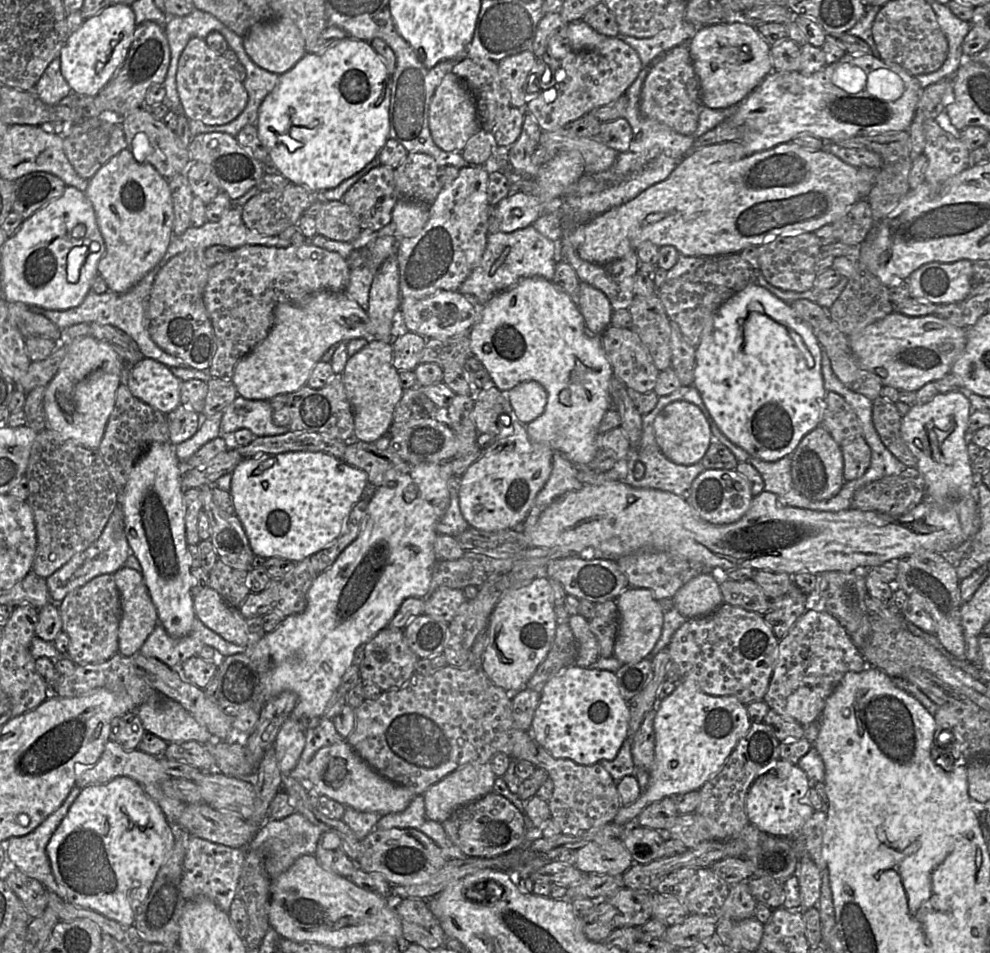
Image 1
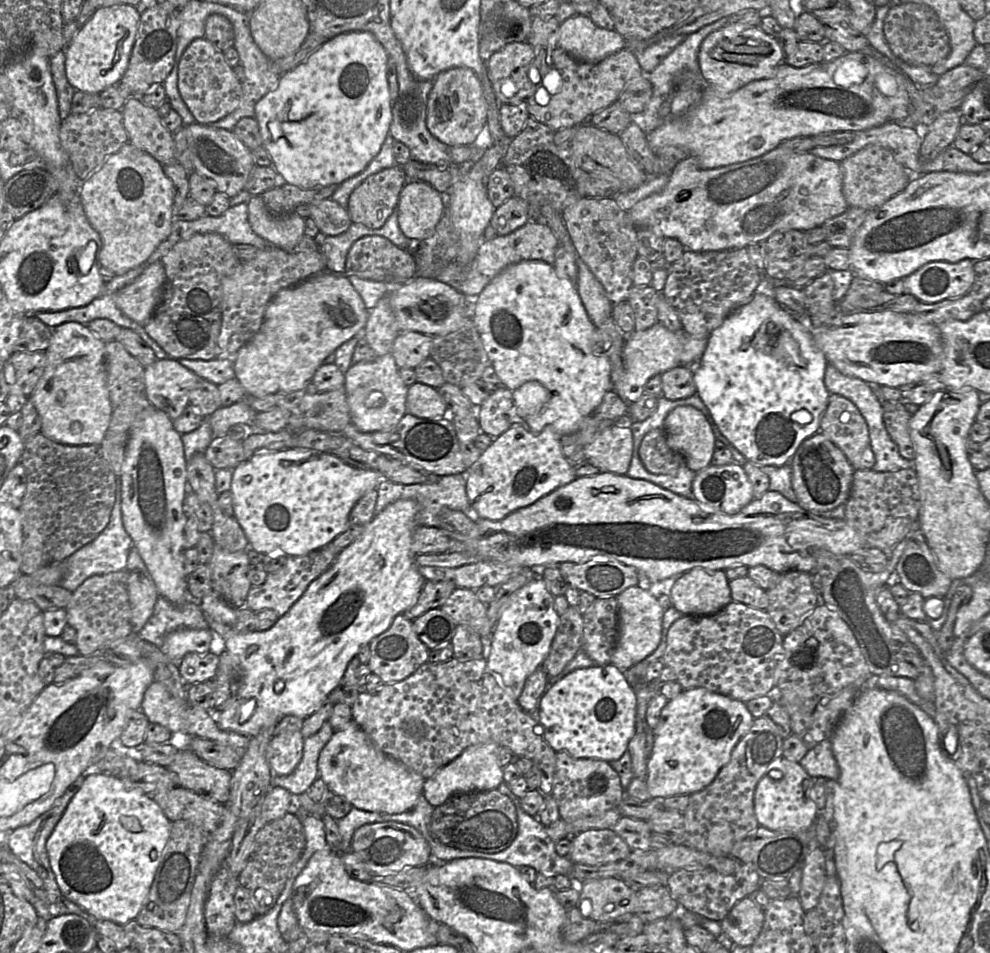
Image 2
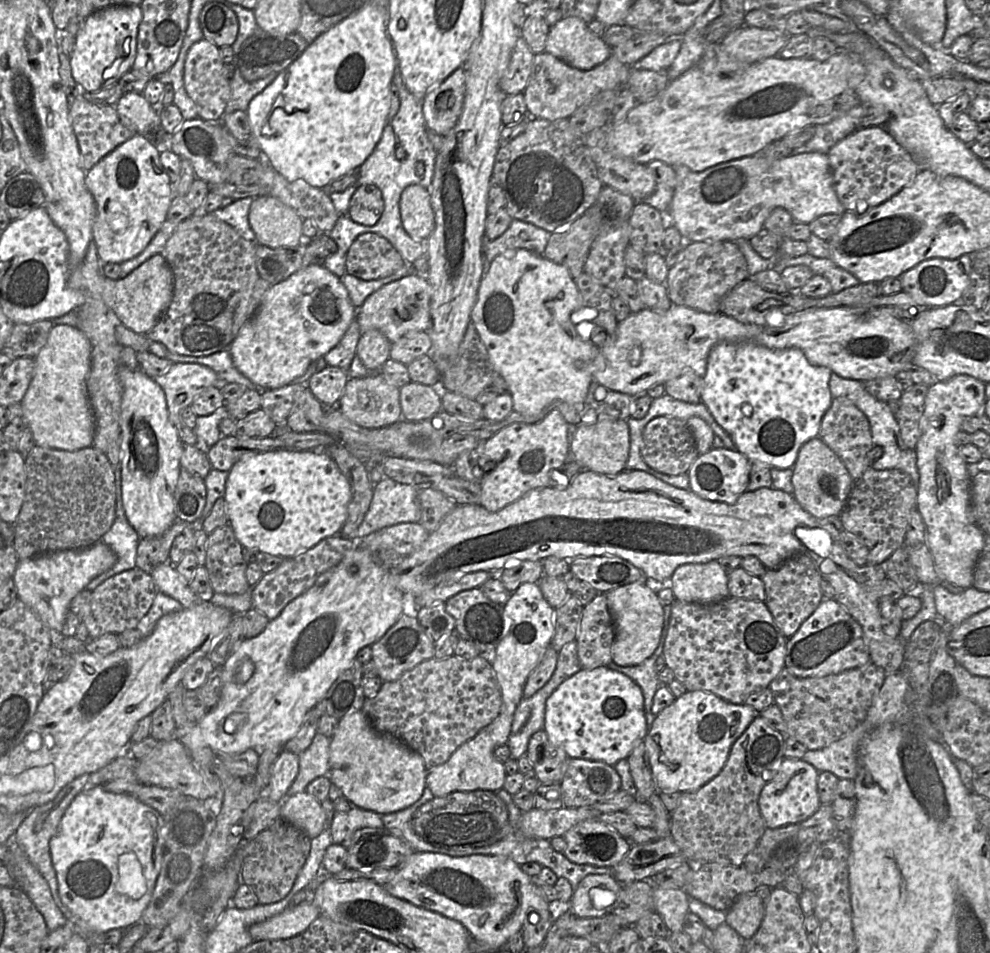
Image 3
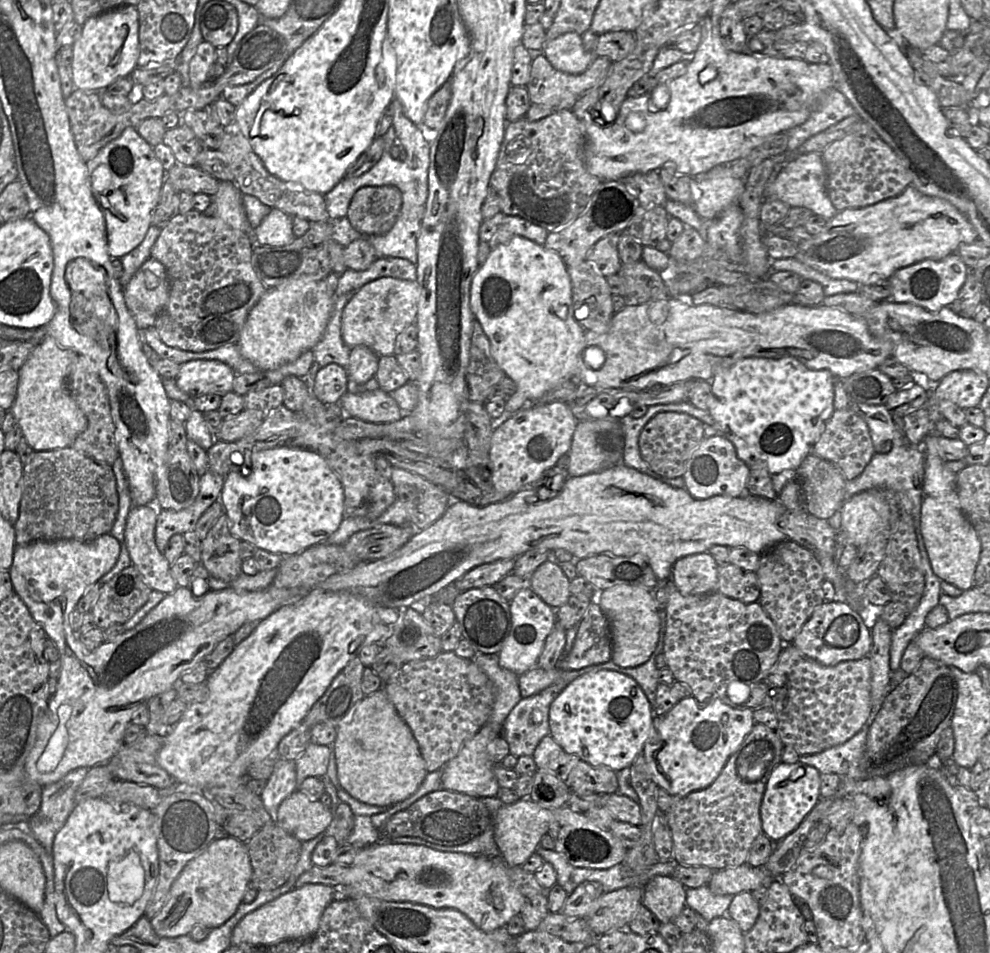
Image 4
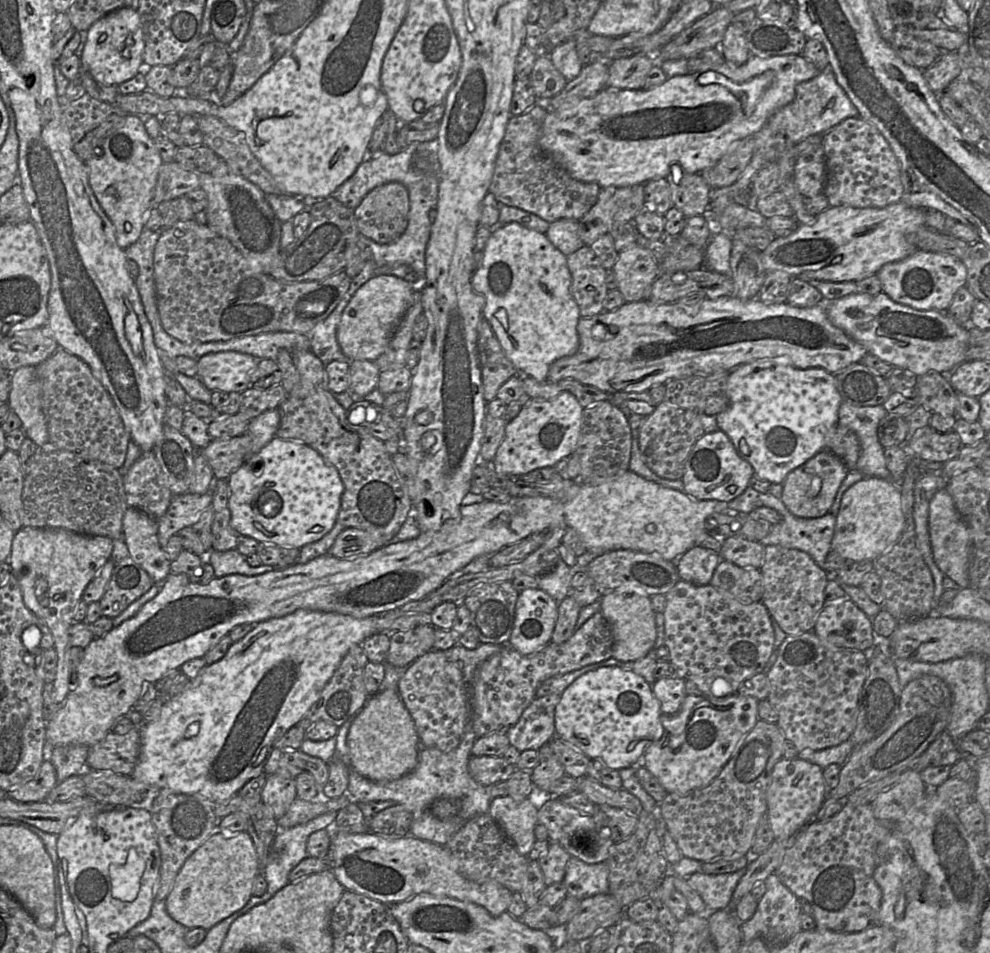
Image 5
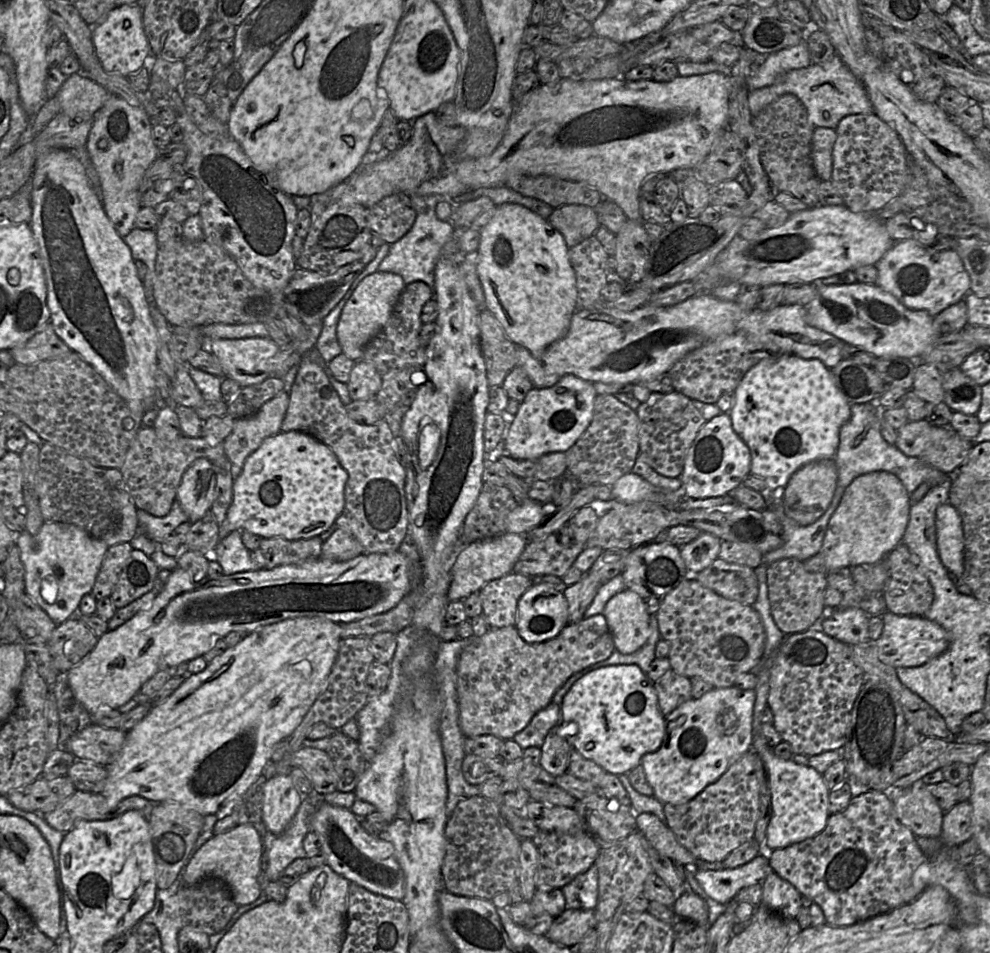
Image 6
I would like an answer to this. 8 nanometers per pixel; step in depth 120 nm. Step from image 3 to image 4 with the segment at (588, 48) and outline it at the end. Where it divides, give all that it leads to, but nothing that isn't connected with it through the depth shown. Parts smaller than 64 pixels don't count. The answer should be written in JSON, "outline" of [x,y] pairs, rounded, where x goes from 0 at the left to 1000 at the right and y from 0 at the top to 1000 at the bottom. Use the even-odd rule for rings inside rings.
{"outline":[[[581,34],[570,35],[553,43],[547,56],[560,71],[573,78],[591,76],[601,60],[591,51],[588,38]]]}

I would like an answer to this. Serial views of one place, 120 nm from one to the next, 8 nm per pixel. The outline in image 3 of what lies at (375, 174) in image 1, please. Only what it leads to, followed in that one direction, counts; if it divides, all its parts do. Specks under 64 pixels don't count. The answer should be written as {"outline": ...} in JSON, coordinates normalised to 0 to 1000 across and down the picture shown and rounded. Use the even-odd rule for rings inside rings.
{"outline":[[[369,193],[356,205],[349,226],[362,235],[377,237],[384,231],[388,217],[385,199],[377,193]]]}

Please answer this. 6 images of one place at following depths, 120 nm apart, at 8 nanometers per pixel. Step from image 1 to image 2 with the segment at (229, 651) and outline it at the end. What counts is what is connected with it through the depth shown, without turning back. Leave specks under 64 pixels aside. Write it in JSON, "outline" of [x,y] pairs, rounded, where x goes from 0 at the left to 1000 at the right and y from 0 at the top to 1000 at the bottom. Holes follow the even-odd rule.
{"outline":[[[161,624],[154,645],[139,665],[162,681],[169,666],[183,660],[211,660],[200,632],[177,635]]]}

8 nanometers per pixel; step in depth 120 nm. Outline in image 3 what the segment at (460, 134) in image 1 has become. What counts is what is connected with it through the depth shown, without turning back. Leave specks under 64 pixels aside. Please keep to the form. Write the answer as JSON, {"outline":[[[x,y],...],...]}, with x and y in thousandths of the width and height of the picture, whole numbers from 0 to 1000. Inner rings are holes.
{"outline":[[[468,71],[461,72],[444,88],[434,93],[426,104],[426,119],[430,133],[445,143],[452,142],[466,122],[470,94],[471,79]]]}

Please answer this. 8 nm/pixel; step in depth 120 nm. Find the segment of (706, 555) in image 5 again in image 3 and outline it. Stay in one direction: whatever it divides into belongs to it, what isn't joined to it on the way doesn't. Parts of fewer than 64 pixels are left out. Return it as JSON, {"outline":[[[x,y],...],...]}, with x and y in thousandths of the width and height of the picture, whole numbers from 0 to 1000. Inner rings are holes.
{"outline":[[[724,588],[690,592],[677,605],[678,619],[688,632],[724,633],[736,626],[734,603]]]}

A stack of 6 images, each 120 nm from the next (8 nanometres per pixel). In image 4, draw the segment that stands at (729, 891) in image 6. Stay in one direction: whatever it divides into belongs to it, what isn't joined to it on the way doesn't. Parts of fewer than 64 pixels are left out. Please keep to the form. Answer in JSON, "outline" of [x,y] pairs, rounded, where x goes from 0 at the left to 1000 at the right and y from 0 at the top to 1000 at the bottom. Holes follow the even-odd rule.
{"outline":[[[715,929],[693,932],[693,950],[715,967],[735,958],[741,939],[722,939]]]}

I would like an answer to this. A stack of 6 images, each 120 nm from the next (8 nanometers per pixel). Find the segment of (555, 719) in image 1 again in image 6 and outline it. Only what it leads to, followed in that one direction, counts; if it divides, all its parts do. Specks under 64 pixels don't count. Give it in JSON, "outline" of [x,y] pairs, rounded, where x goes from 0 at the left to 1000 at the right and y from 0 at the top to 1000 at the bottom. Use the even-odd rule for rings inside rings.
{"outline":[[[641,697],[604,701],[582,715],[566,740],[567,756],[584,761],[583,770],[574,775],[578,785],[622,813],[634,812],[653,790],[665,787],[672,762],[660,717]]]}

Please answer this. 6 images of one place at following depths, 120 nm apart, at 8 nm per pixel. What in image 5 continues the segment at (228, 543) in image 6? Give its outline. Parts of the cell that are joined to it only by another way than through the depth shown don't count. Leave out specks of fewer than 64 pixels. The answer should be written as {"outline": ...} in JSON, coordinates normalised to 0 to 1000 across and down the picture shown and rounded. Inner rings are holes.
{"outline":[[[239,576],[230,578],[211,577],[209,579],[211,580],[211,592],[215,595],[218,607],[234,602],[259,604],[285,597],[266,592],[261,595],[255,595],[249,591],[248,583],[244,582]]]}

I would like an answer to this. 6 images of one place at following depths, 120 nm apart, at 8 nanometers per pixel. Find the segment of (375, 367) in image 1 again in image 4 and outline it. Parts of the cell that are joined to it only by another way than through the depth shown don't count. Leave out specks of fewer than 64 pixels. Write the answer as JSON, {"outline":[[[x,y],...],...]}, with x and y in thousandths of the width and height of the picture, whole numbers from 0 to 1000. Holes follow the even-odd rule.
{"outline":[[[386,407],[356,412],[351,410],[343,425],[356,438],[371,443],[394,444],[405,440],[405,428],[395,412]]]}

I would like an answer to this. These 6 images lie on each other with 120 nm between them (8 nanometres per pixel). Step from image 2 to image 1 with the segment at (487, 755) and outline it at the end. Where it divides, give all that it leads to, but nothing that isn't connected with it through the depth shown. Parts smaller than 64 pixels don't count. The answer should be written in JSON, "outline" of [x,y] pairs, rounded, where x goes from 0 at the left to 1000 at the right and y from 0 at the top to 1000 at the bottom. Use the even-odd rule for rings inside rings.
{"outline":[[[494,800],[464,805],[426,833],[431,857],[447,864],[462,848],[496,832],[501,816]]]}

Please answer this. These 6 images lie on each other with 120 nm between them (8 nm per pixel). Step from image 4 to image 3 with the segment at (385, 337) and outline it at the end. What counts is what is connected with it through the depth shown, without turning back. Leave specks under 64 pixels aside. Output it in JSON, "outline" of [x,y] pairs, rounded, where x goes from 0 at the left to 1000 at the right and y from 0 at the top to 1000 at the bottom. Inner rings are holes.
{"outline":[[[415,286],[386,300],[376,307],[362,323],[360,336],[365,350],[380,345],[386,348],[395,360],[411,350],[429,347],[436,341],[434,329],[435,300],[429,289]]]}

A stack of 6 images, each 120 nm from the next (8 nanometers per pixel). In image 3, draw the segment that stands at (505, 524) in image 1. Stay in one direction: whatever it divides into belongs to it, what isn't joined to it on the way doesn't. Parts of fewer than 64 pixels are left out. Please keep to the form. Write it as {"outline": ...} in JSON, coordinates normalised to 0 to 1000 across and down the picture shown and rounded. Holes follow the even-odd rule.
{"outline":[[[563,429],[555,431],[542,444],[519,443],[488,465],[488,477],[493,484],[493,496],[484,507],[484,529],[495,537],[502,537],[519,528],[535,514],[556,511],[556,495],[571,486],[576,470],[576,445]]]}

